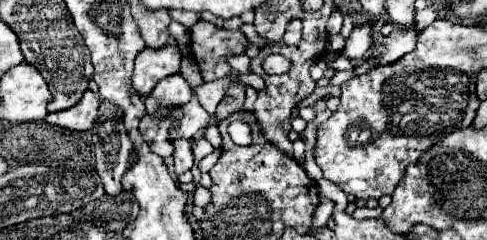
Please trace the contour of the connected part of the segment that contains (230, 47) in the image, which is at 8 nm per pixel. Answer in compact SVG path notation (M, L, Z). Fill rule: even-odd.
M199 21L195 27L191 27L191 49L205 81L231 75L227 57L243 55L247 45L249 39L241 31L225 31L207 21Z

